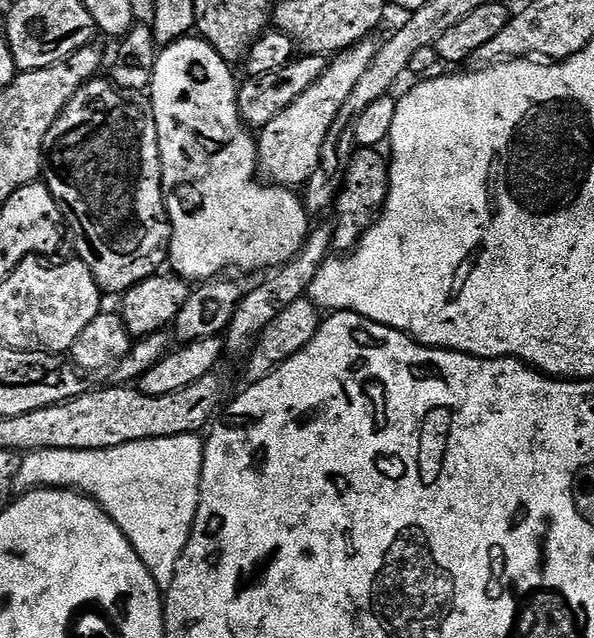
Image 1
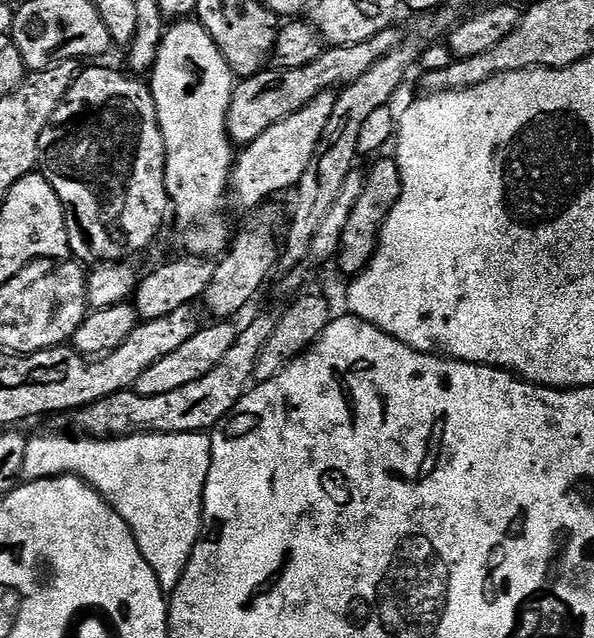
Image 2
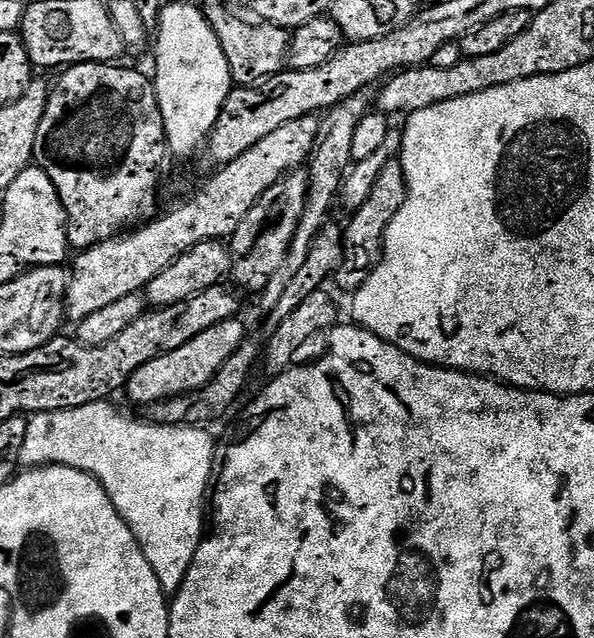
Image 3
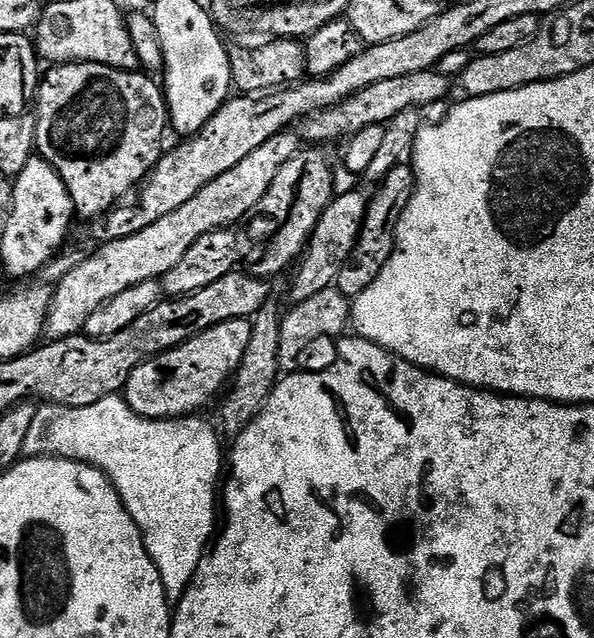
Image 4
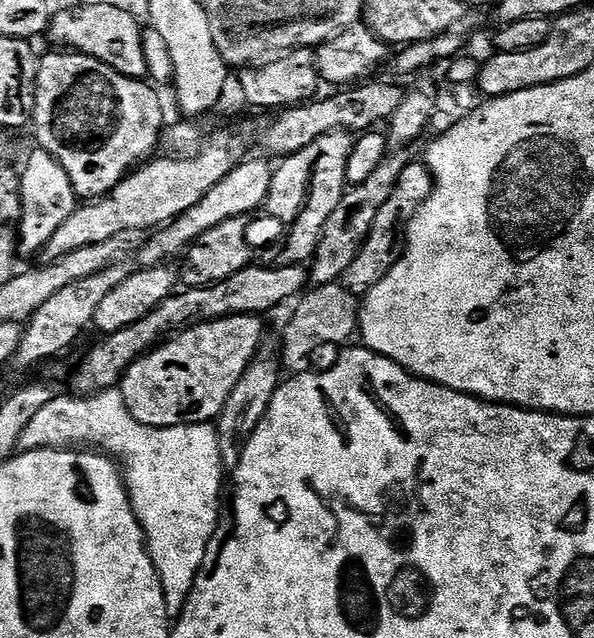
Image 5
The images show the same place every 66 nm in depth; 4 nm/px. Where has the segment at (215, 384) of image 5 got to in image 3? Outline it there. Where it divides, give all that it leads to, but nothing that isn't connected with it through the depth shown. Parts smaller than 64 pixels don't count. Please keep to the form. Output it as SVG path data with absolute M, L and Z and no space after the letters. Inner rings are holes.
M233 318L222 322L218 326L210 326L198 338L186 342L186 346L178 346L165 356L154 358L154 362L146 362L128 380L126 395L136 404L147 406L169 400L175 396L186 396L190 392L198 392L204 388L222 370L226 358L238 350L238 346L246 339L244 324L240 318Z

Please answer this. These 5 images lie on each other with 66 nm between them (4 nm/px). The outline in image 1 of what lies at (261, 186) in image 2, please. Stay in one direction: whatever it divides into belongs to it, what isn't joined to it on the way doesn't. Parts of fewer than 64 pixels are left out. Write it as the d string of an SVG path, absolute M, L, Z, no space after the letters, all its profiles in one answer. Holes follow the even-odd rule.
M369 38L360 40L352 48L346 48L331 57L328 69L306 90L274 122L259 129L256 158L258 172L265 181L277 186L295 189L308 183L310 174L318 166L318 158L322 154L322 142L326 142L326 134L330 130L330 122L338 118L338 110L350 98L354 86L358 86L358 78L370 70L370 62L374 62L374 54L378 47L377 41Z

